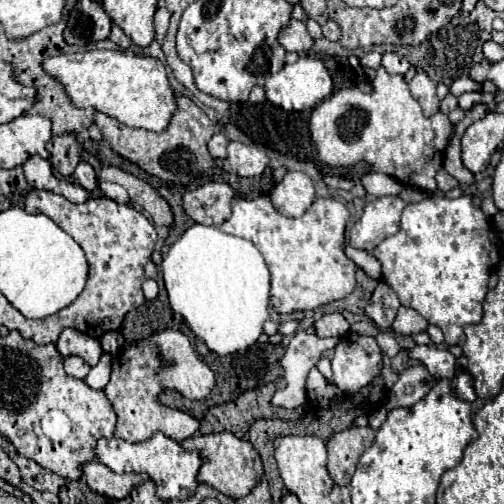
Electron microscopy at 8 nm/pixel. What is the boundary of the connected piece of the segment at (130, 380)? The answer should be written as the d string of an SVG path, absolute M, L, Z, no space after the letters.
M164 330L148 340L130 344L114 358L112 376L104 388L118 416L114 436L128 442L144 442L154 432L162 432L176 442L190 438L200 428L200 422L184 411L162 406L158 394L164 388L176 388L190 400L204 400L214 388L214 372L196 356L190 340L178 330Z

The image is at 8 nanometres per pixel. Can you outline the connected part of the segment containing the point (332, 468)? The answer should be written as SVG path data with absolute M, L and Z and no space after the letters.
M352 426L340 434L334 434L328 442L328 472L340 486L348 486L354 468L376 438L376 431L370 426Z

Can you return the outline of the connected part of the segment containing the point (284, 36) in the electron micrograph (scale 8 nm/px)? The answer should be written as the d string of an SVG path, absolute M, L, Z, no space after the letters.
M292 20L284 32L280 32L280 44L284 46L286 52L308 52L314 46L312 36L306 30L306 24L300 20Z

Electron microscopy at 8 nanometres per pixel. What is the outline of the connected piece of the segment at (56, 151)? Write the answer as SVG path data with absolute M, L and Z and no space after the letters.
M66 132L62 136L54 136L48 142L48 152L50 152L50 164L62 174L62 176L72 176L74 168L80 162L82 154L82 144L78 142L78 136L74 132Z

